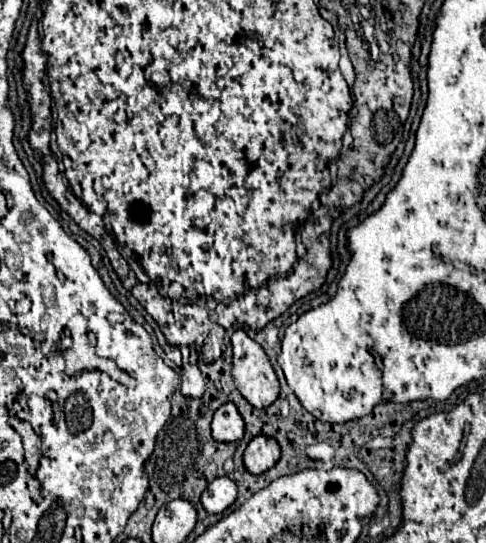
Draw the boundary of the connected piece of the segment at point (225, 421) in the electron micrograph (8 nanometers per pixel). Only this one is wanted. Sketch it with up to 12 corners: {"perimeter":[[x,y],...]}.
{"perimeter":[[233,403],[215,411],[215,441],[239,441],[245,423]]}

